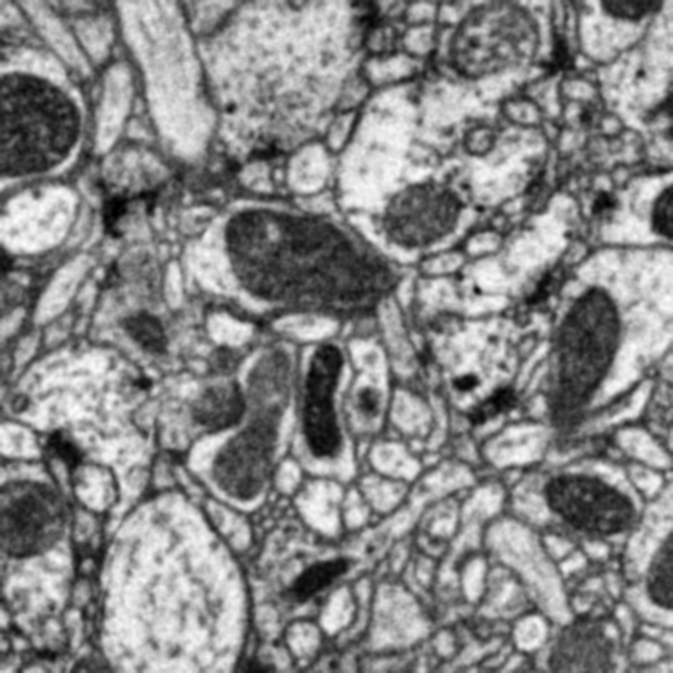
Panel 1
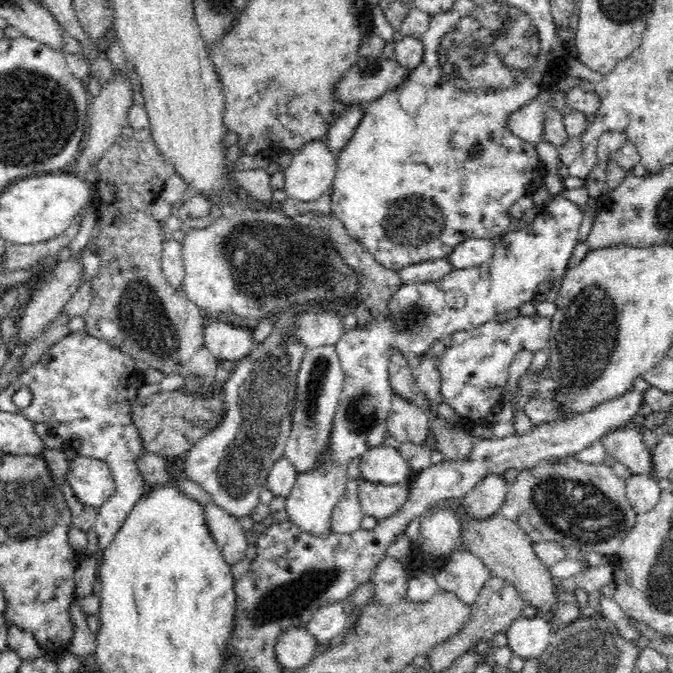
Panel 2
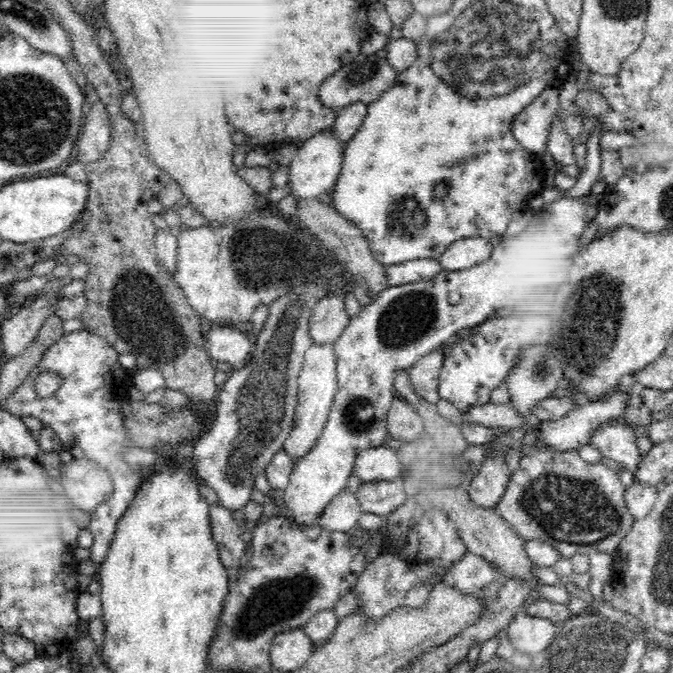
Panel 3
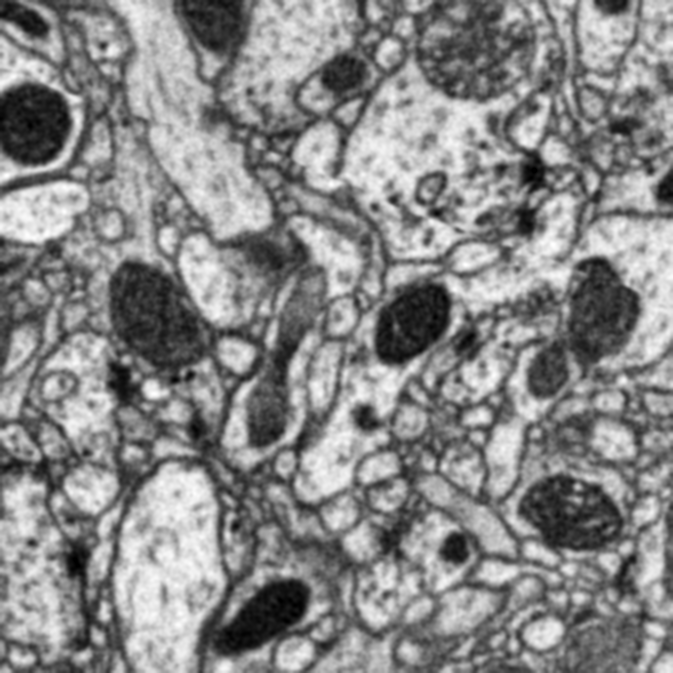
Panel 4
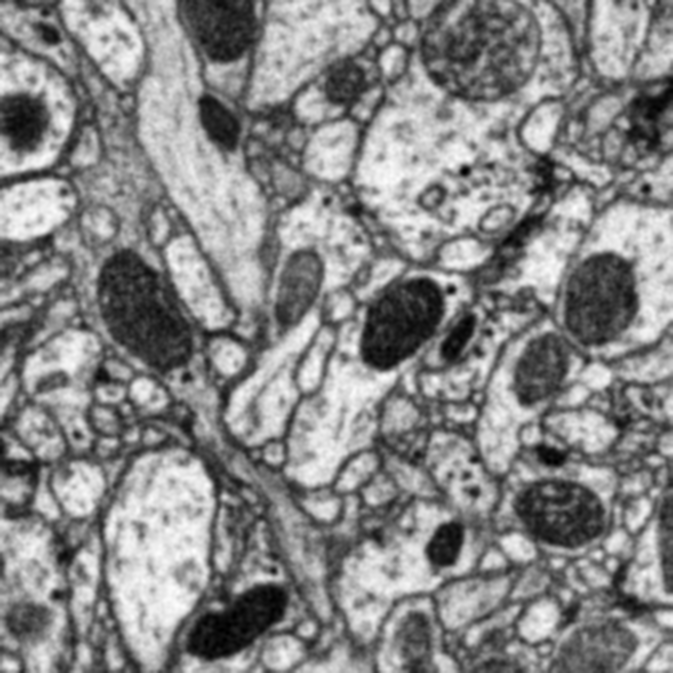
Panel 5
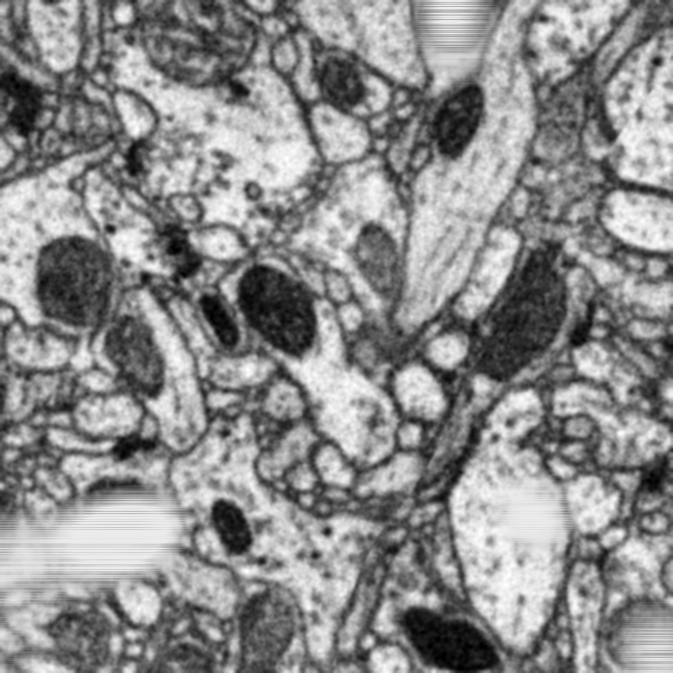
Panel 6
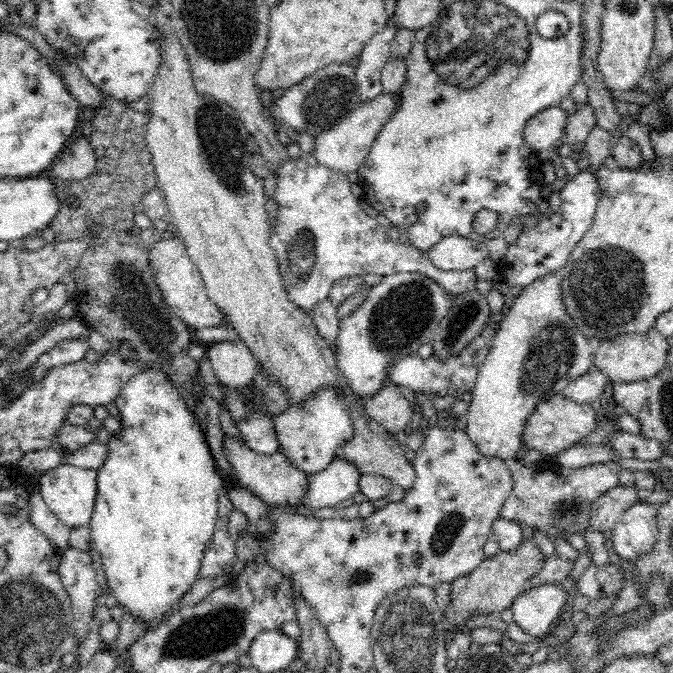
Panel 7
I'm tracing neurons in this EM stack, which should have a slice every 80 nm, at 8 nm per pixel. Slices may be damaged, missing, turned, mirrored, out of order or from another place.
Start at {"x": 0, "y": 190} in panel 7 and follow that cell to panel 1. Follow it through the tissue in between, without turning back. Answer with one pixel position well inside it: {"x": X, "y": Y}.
{"x": 35, "y": 221}

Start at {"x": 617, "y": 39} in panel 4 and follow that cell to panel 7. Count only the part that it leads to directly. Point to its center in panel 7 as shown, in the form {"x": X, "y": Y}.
{"x": 628, "y": 31}

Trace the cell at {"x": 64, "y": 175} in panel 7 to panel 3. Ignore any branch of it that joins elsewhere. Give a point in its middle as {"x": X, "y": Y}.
{"x": 94, "y": 144}

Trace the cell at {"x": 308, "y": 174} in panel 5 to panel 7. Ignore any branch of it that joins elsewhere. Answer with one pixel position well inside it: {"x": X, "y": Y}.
{"x": 345, "y": 148}

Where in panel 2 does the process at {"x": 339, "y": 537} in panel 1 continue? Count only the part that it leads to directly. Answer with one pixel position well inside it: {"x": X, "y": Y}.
{"x": 419, "y": 315}

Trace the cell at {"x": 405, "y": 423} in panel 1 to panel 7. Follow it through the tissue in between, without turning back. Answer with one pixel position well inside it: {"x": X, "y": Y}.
{"x": 391, "y": 410}

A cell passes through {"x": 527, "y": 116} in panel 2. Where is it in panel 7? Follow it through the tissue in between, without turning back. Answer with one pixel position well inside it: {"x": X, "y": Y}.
{"x": 544, "y": 130}

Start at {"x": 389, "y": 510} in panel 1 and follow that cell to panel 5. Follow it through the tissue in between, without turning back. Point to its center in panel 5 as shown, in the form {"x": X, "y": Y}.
{"x": 381, "y": 491}

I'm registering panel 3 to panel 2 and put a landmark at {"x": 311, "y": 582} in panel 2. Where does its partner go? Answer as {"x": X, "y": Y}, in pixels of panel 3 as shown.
{"x": 311, "y": 582}

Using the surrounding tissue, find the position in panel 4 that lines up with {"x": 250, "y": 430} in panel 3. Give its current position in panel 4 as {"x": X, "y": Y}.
{"x": 258, "y": 433}

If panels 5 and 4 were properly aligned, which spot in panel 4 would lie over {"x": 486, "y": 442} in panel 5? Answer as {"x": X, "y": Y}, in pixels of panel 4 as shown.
{"x": 494, "y": 445}

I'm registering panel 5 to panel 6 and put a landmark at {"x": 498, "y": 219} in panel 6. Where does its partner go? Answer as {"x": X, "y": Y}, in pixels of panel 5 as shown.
{"x": 180, "y": 231}

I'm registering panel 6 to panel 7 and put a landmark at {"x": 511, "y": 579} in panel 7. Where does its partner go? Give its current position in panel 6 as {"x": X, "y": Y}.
{"x": 167, "y": 567}

